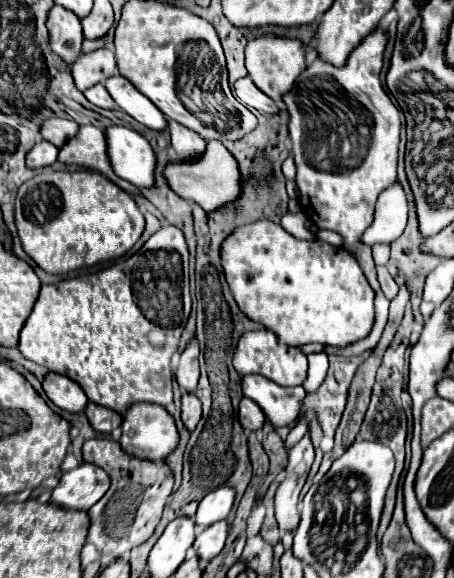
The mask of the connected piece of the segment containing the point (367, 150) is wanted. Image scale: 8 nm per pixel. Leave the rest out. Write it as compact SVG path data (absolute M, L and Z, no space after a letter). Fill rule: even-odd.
M374 28L350 52L342 68L316 56L316 60L298 76L292 90L284 94L290 114L290 138L294 142L294 162L298 168L298 200L306 216L320 230L334 230L342 236L342 248L350 252L370 286L378 290L372 248L360 242L364 230L372 224L374 204L384 186L396 180L400 112L382 88L380 72L388 32ZM320 110L326 116L320 116Z

